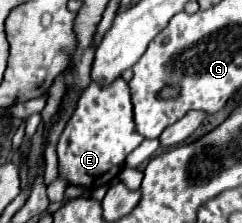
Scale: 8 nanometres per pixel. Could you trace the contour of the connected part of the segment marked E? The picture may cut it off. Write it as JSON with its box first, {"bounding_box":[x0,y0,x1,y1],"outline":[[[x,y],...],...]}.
{"bounding_box":[58,78,144,188],"outline":[[[118,78],[110,84],[92,80],[78,100],[78,108],[66,124],[58,142],[58,164],[68,184],[96,188],[118,176],[126,156],[144,140],[132,120],[132,102],[128,82]]]}

